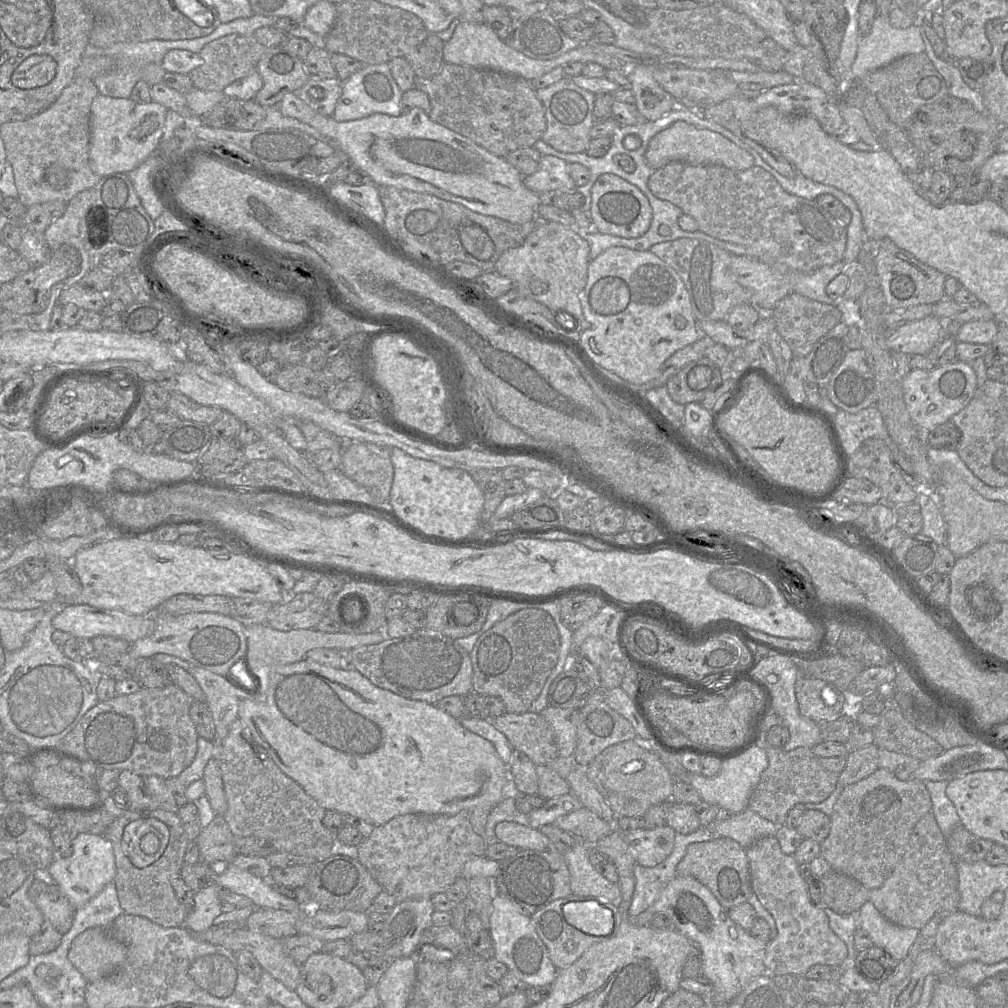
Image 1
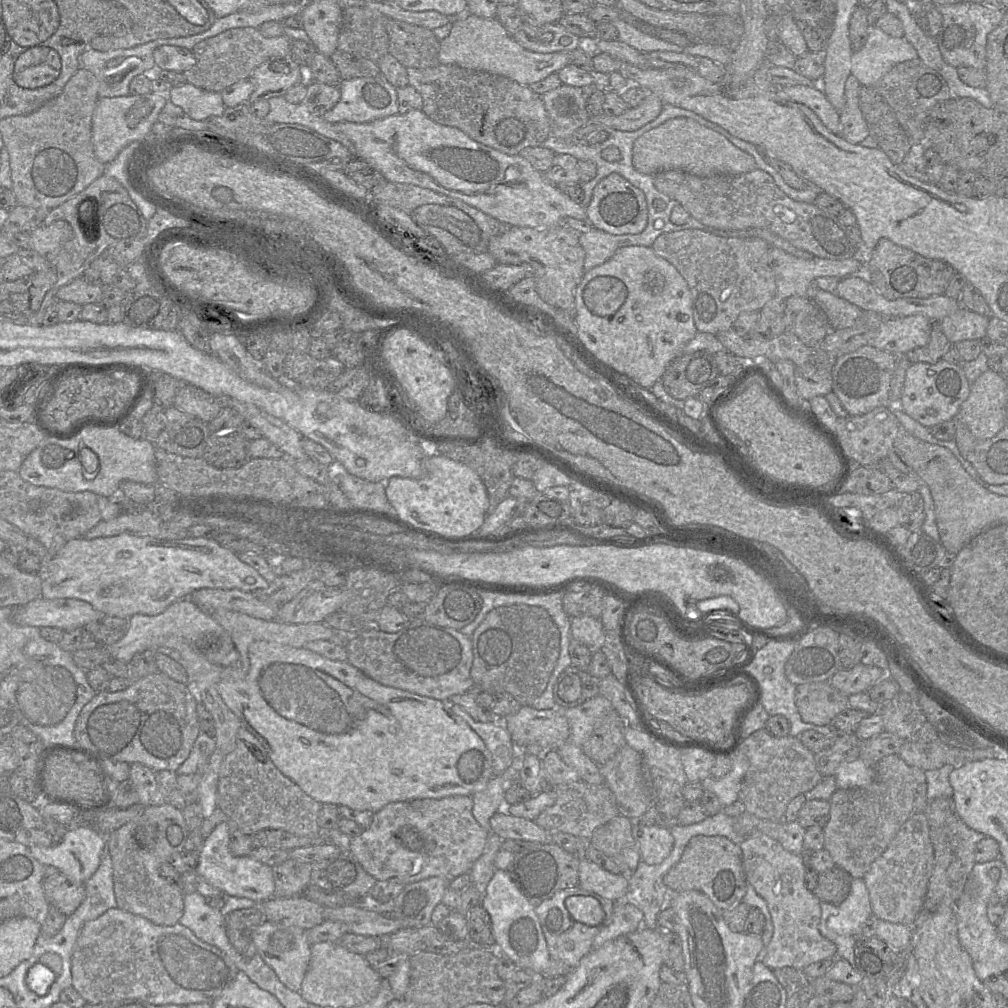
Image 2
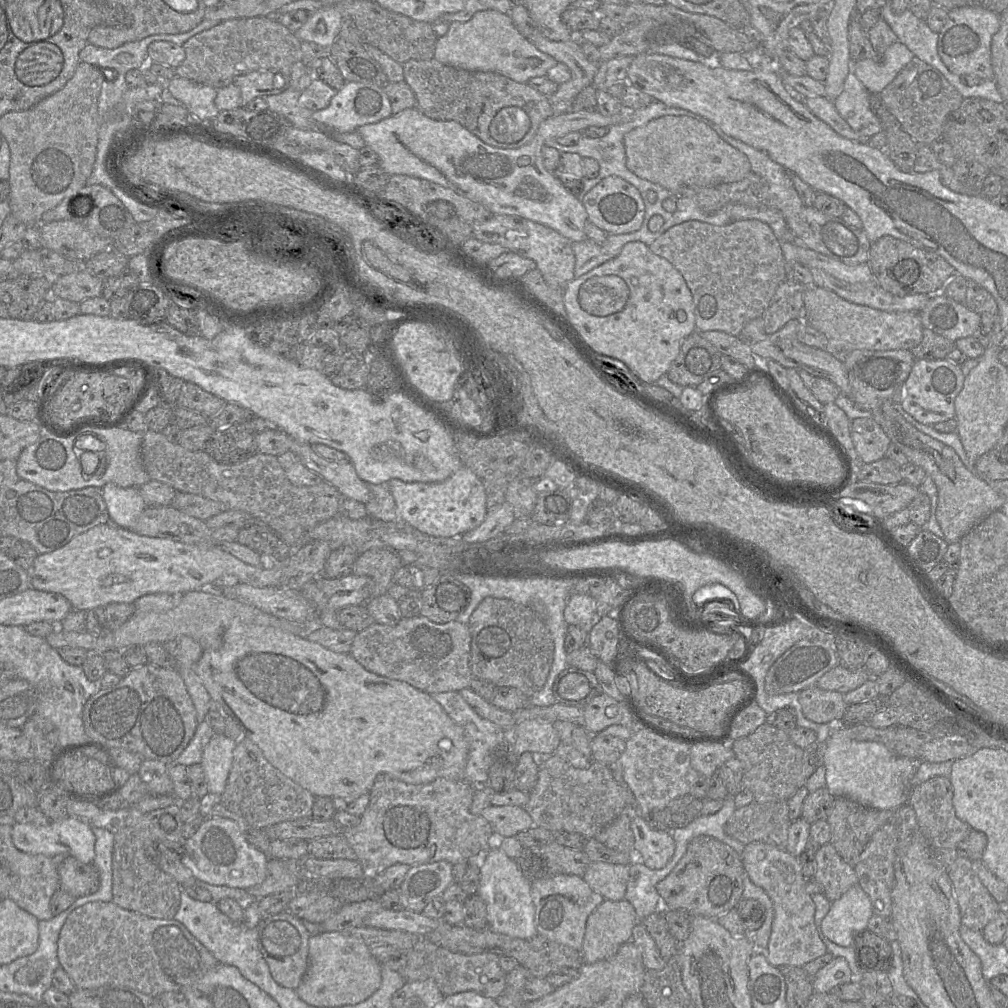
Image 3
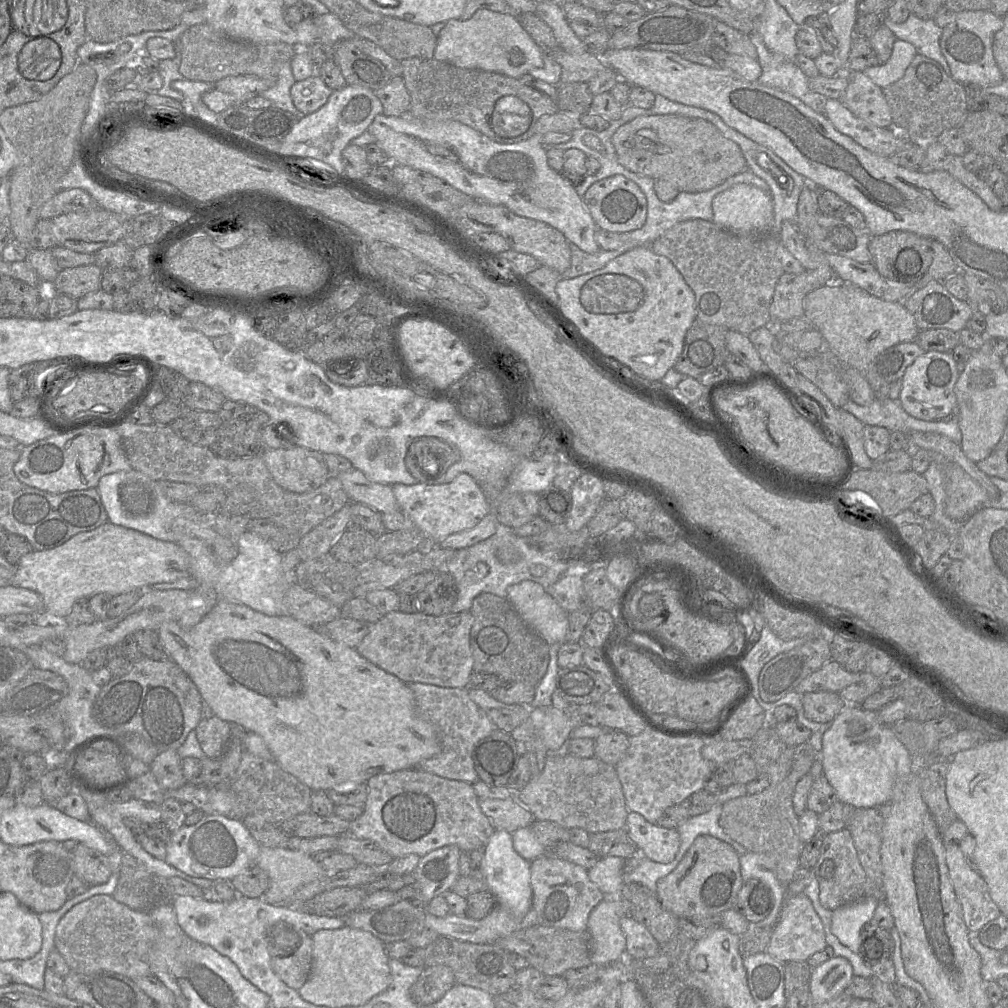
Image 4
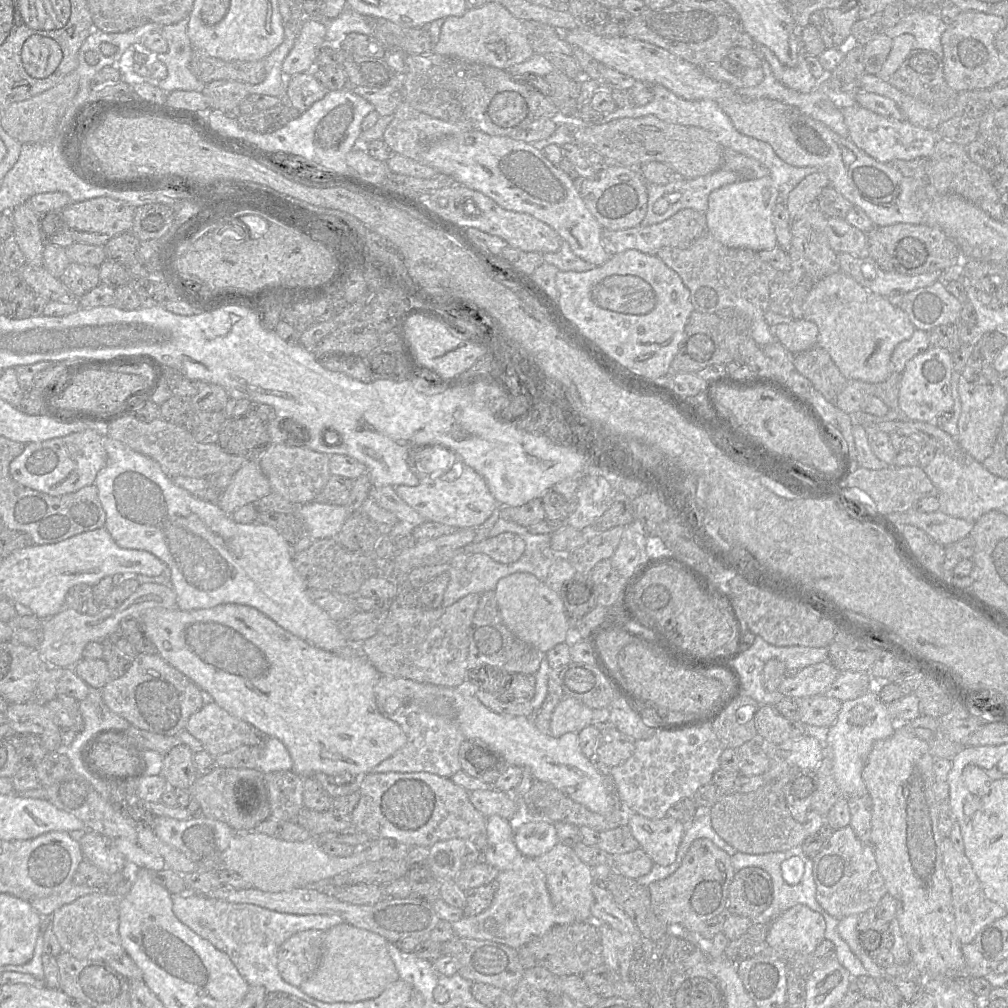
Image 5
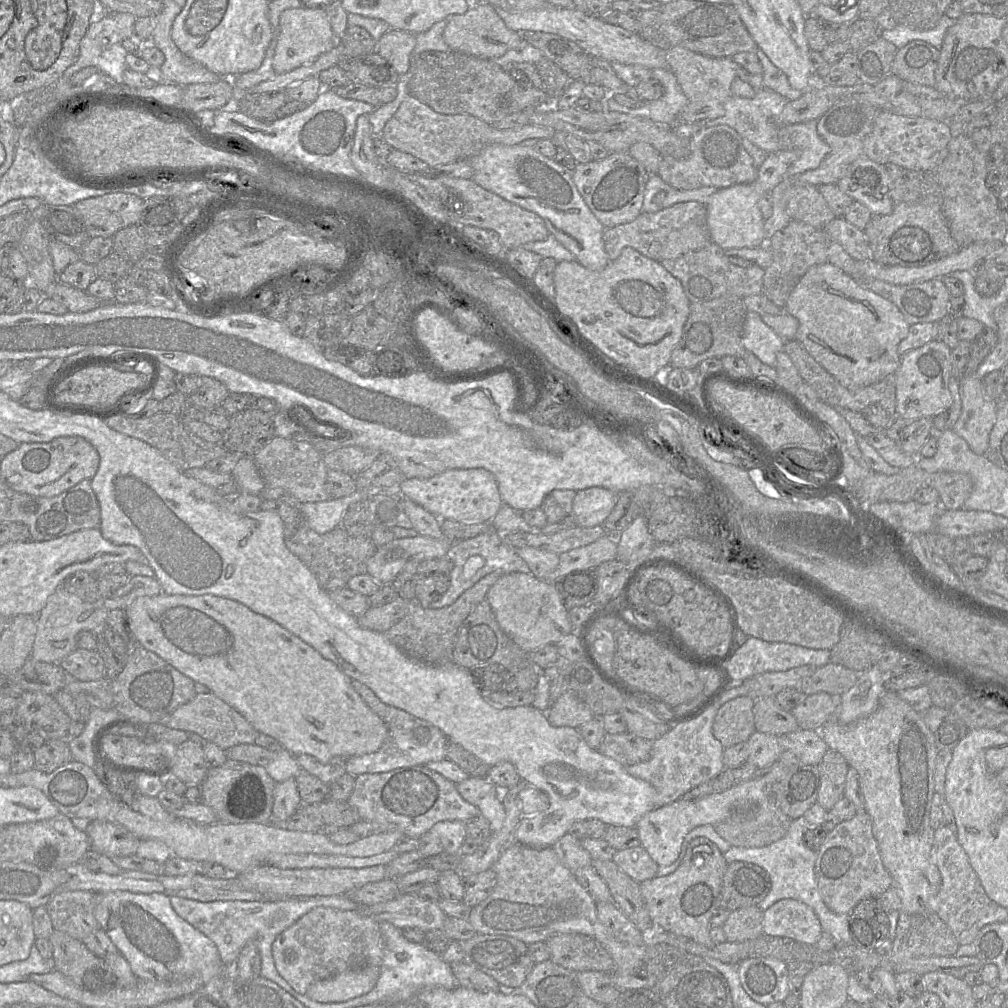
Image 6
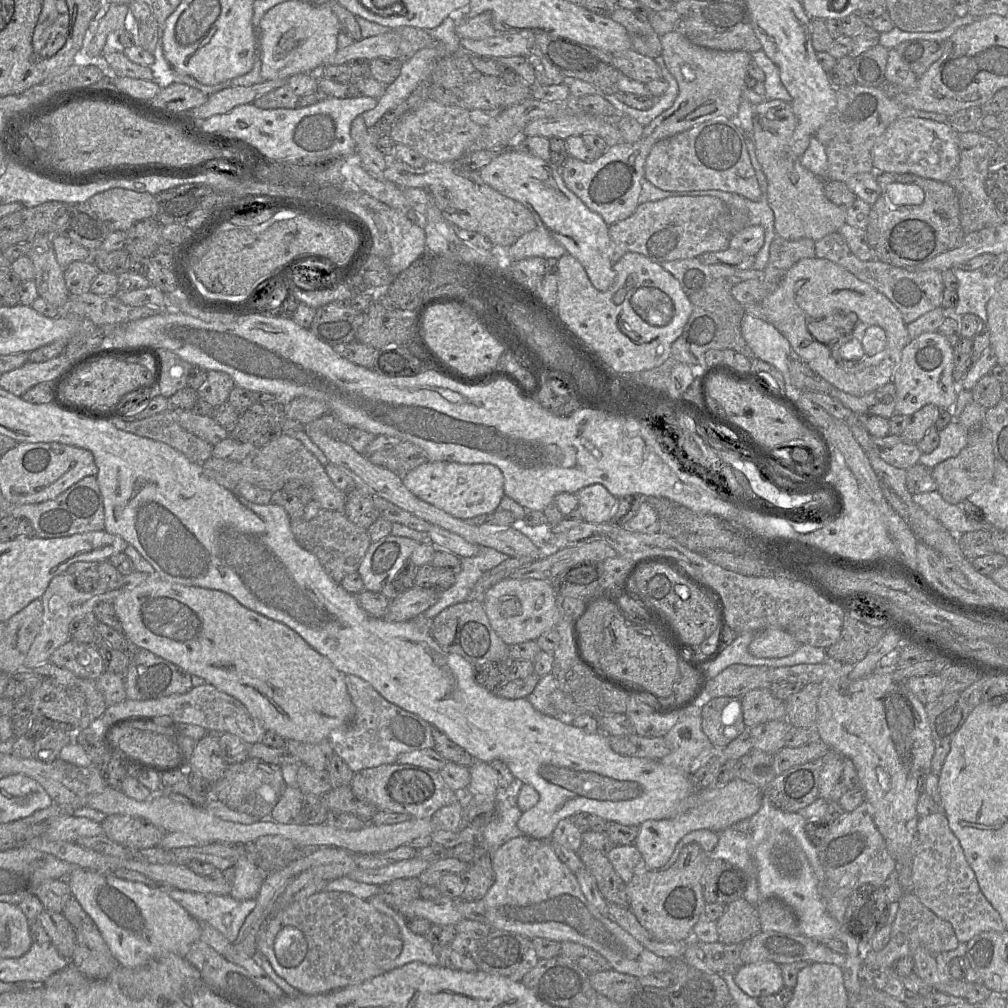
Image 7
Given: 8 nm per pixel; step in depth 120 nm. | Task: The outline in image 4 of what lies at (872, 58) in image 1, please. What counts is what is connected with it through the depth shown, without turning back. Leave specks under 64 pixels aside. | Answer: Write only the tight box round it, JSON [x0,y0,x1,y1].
[863,39,917,88]

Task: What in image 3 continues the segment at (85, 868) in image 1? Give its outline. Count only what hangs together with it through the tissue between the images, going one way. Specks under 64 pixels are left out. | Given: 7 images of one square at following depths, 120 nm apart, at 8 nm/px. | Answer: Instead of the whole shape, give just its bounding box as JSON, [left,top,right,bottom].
[11,817,96,864]

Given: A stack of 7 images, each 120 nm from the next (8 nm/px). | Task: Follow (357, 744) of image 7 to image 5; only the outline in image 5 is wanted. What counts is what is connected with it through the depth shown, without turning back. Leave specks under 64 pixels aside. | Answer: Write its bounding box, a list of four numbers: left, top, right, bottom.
[372,675,466,778]

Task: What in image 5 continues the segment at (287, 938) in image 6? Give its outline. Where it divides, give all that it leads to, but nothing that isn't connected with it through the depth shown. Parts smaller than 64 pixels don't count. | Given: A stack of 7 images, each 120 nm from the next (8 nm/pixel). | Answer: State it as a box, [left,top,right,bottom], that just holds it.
[277,930,326,987]

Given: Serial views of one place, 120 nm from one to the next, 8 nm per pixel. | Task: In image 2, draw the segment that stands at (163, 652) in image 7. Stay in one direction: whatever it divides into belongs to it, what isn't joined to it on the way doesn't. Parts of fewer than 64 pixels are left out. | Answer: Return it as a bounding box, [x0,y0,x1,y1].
[218,640,501,813]

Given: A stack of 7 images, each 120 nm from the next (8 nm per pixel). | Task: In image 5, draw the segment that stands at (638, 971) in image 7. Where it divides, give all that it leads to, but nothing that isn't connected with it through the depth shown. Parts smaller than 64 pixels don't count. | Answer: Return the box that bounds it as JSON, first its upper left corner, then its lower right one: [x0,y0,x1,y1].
[452,856,575,949]

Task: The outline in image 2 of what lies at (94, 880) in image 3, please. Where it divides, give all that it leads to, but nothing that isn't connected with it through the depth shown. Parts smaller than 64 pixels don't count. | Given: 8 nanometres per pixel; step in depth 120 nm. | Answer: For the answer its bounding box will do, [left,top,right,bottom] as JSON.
[43,872,86,916]

